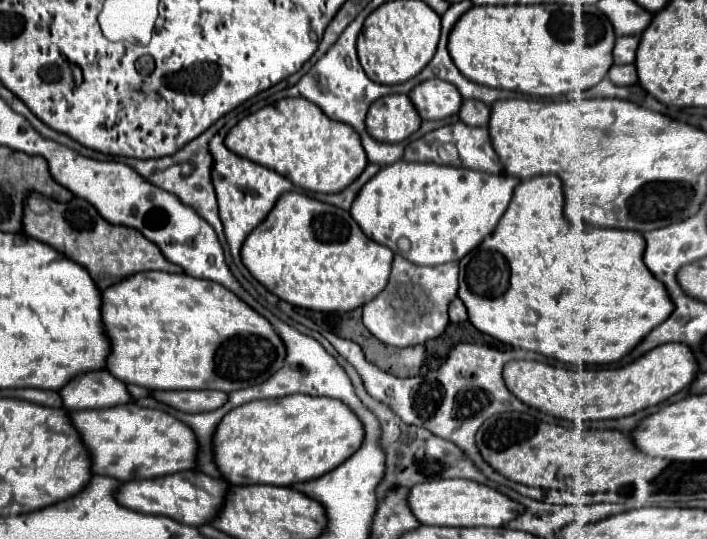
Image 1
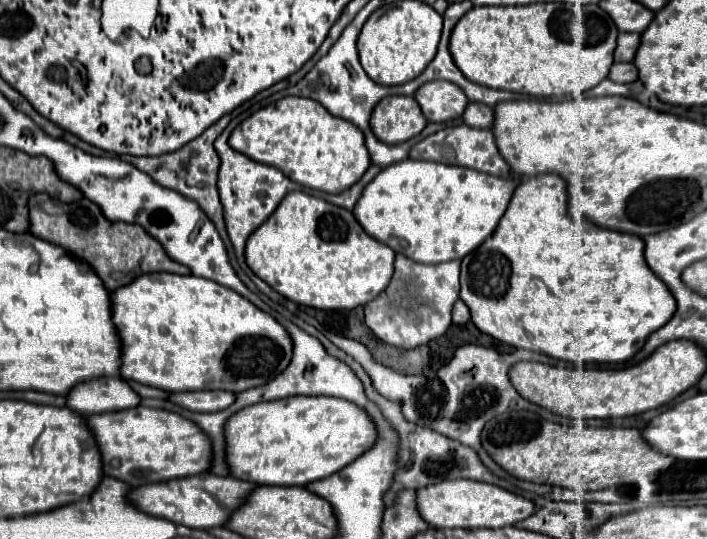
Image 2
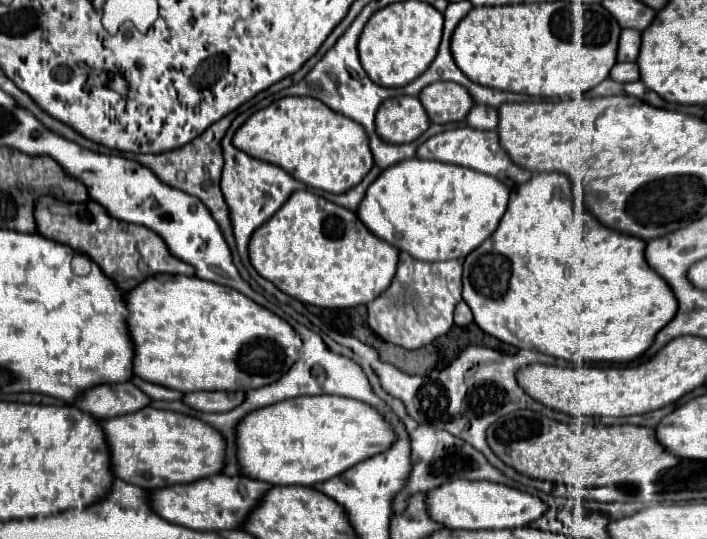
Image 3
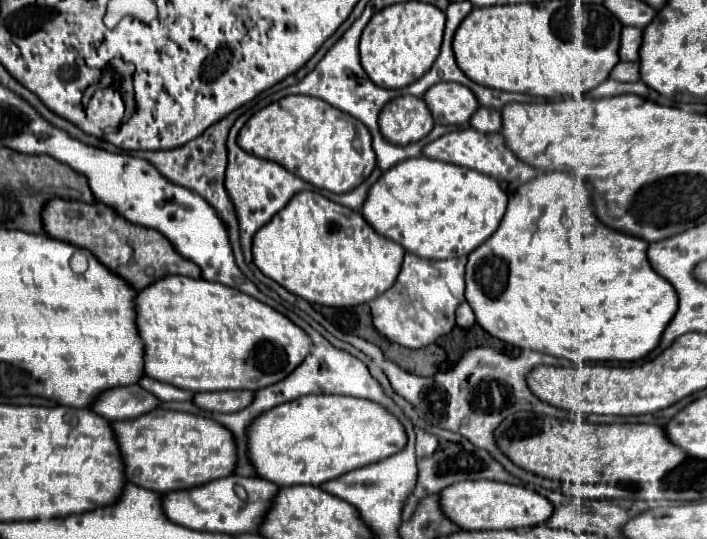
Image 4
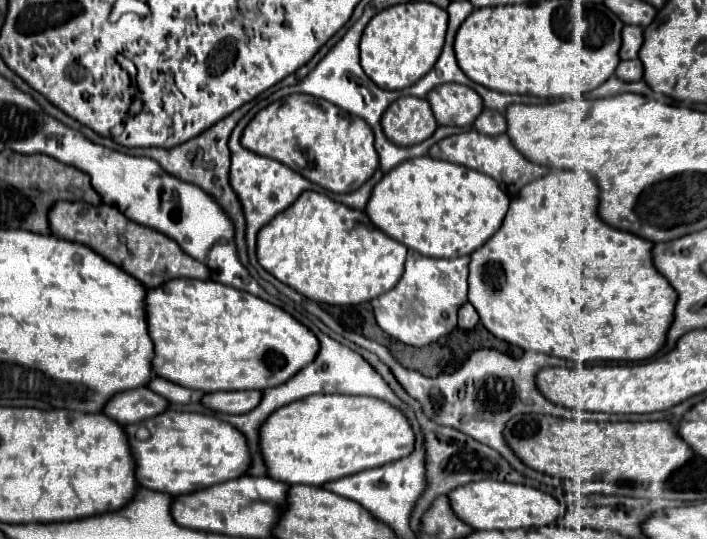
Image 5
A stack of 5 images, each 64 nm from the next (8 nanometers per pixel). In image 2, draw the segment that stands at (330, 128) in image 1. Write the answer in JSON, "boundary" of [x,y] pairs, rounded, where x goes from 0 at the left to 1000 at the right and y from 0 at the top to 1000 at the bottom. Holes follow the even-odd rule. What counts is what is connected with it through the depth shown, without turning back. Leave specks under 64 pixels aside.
{"boundary":[[[405,178],[342,223],[322,267],[362,301],[393,312],[419,341],[464,360],[495,349],[523,308],[515,252],[501,230],[467,215],[447,186],[421,178]]]}

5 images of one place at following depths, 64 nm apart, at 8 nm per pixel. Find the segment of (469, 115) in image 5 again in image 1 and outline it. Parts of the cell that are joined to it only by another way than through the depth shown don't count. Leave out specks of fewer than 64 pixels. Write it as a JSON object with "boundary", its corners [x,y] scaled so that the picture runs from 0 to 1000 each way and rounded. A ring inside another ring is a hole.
{"boundary":[[[620,145],[594,152],[580,167],[577,182],[583,186],[597,223],[634,219],[639,212],[648,212],[653,193],[651,171],[639,156]]]}

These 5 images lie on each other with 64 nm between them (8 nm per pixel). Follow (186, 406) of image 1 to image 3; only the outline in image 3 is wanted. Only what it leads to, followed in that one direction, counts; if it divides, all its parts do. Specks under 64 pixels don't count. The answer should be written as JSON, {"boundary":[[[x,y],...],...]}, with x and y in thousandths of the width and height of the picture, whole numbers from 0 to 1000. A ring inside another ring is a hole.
{"boundary":[[[266,727],[257,746],[280,764],[322,764],[345,742],[345,727]]]}

